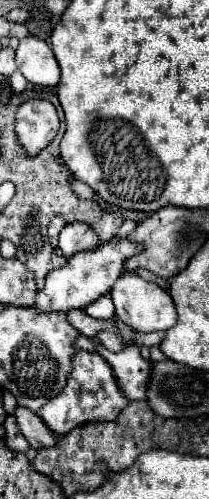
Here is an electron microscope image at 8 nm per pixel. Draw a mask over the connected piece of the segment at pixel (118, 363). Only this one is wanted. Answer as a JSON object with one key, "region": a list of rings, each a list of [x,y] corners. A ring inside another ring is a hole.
{"region":[[[99,343],[97,352],[101,353],[113,367],[115,377],[121,383],[125,397],[147,399],[147,387],[149,387],[149,377],[151,377],[149,371],[153,369],[153,361],[143,359],[137,345],[127,345],[119,353],[111,353]]]}

